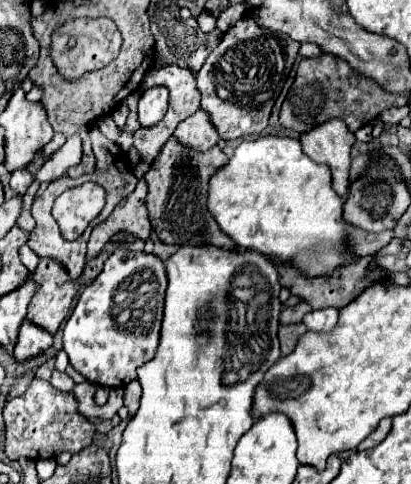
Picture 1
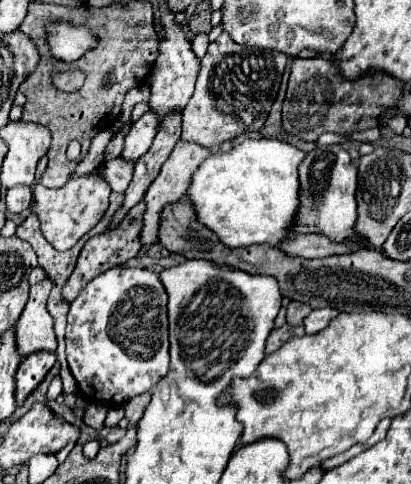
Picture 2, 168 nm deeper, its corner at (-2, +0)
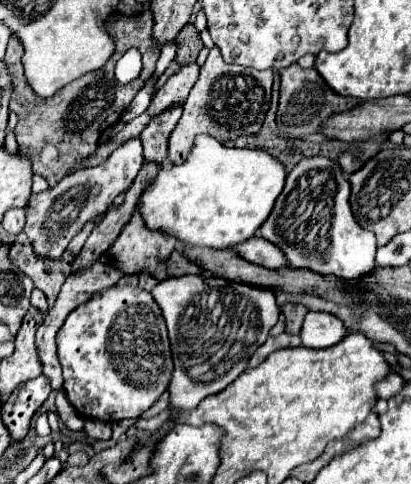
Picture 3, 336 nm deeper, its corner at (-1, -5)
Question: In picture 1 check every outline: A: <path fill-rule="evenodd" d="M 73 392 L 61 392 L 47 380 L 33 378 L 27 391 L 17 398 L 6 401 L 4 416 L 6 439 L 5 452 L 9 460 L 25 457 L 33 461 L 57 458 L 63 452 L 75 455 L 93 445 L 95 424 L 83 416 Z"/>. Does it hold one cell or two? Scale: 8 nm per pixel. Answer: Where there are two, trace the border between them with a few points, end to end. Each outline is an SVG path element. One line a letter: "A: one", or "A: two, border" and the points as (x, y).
A: one

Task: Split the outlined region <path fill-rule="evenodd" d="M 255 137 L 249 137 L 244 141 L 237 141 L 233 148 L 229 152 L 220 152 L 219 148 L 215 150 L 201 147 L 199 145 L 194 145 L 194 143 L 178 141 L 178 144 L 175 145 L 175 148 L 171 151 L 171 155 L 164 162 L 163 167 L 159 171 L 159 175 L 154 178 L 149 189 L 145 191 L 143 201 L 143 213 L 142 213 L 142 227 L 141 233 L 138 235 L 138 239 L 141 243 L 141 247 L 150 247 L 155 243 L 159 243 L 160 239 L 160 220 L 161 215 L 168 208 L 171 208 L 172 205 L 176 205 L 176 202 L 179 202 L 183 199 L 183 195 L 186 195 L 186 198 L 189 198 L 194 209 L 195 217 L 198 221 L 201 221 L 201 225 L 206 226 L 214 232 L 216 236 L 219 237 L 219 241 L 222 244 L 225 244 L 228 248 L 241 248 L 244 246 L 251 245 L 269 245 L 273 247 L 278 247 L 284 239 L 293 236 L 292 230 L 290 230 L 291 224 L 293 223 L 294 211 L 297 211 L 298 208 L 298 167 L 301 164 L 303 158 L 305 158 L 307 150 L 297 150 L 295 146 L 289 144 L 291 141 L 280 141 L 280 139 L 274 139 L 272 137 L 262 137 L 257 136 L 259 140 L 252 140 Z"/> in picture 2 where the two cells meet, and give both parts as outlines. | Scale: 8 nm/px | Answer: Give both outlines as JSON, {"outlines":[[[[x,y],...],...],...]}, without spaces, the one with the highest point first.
{"outlines":[[[[257,136],[259,140],[249,137],[237,141],[229,152],[220,152],[219,148],[205,157],[193,171],[186,198],[189,198],[195,217],[219,237],[219,241],[228,248],[241,248],[251,245],[269,245],[278,247],[284,239],[293,236],[290,230],[294,211],[298,208],[298,167],[307,150],[297,150],[289,144],[291,141],[280,141],[272,137]]],[[[178,141],[175,148],[171,151],[171,155],[164,162],[163,167],[159,171],[159,175],[154,178],[149,189],[145,191],[143,201],[142,213],[142,227],[138,239],[141,247],[150,247],[155,243],[159,243],[160,239],[160,220],[161,215],[172,205],[176,205],[186,195],[186,190],[190,184],[190,178],[193,171],[197,169],[201,161],[212,153],[212,149],[204,148],[194,143]]]]}

